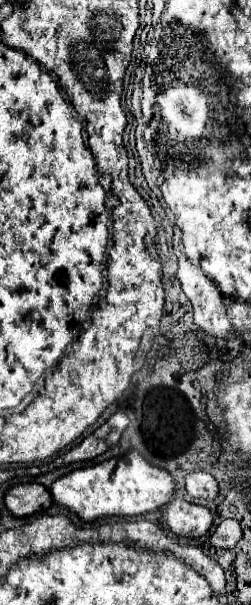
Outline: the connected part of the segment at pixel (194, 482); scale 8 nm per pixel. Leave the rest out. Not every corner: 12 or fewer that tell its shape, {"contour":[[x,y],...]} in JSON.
{"contour":[[204,470],[186,476],[192,498],[214,500],[218,482]]}

